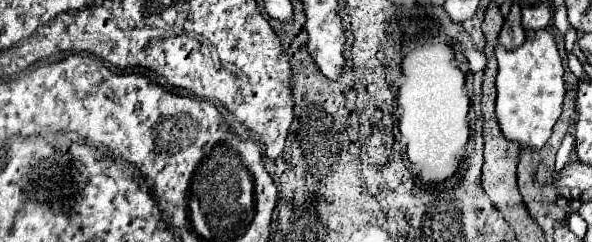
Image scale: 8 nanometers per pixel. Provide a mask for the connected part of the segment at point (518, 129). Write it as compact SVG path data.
M547 30L525 32L525 42L515 48L507 50L497 46L497 122L507 136L507 140L515 140L523 146L541 148L551 130L561 116L563 110L563 96L565 96L565 82L563 82L563 62L555 44L555 38Z

